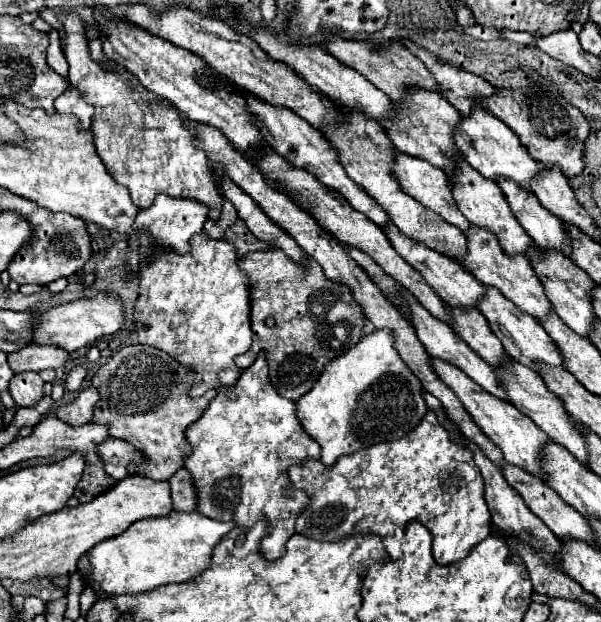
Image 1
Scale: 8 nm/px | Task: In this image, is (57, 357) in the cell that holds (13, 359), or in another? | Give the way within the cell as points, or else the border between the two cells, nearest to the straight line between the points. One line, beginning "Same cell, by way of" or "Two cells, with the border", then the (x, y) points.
Same cell, by way of (27, 353)

